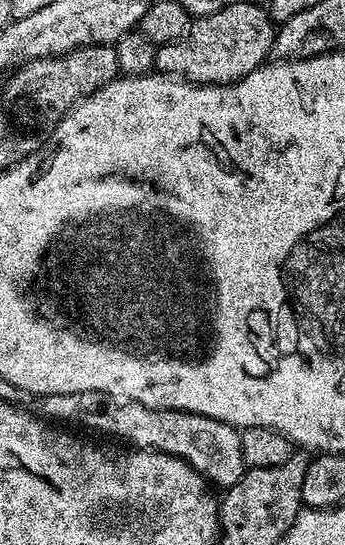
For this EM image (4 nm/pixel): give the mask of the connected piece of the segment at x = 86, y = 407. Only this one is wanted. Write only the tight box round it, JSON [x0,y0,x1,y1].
[39,391,247,487]

